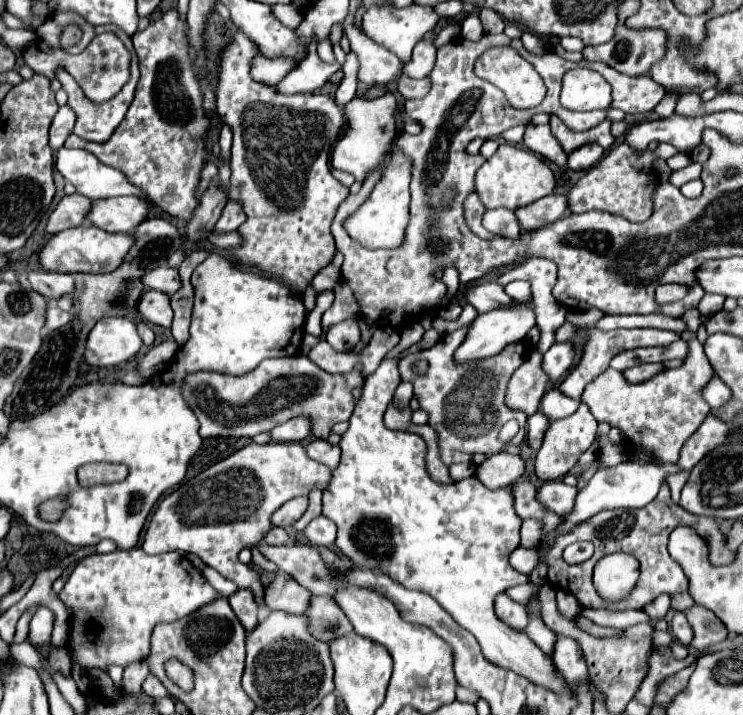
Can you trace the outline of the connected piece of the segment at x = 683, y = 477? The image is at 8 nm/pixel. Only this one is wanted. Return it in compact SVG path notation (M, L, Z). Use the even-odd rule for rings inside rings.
M682 471L678 473L679 475L670 475L666 482L670 488L671 497L674 503L678 504L680 502L680 493L689 478L689 472Z

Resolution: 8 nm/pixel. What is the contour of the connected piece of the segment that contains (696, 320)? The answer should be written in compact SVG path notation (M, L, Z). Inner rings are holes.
M688 310L688 312L684 314L684 320L688 322L688 330L692 330L692 332L696 332L696 330L698 330L702 324L706 324L710 318L712 318L712 316L702 316L700 310Z

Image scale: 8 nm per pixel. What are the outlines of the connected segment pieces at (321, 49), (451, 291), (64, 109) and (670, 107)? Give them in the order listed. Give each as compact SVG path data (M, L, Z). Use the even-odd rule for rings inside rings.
M324 38L324 40L318 44L318 56L320 56L324 62L328 62L328 64L334 62L334 52L332 52L332 42L330 42L330 38Z
M446 268L442 277L442 282L447 287L446 297L452 297L460 290L460 278L456 268Z
M60 106L60 110L54 116L54 122L50 126L50 146L52 150L58 150L64 146L66 138L72 134L76 124L76 114L70 106Z
M668 92L660 104L656 106L656 114L660 118L666 118L666 116L672 116L674 114L674 108L676 108L676 102L678 102L678 94L676 92Z

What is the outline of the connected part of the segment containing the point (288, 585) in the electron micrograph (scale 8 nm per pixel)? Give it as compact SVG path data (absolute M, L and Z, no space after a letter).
M278 574L276 580L266 586L266 608L284 610L288 614L304 614L310 606L312 594L302 588L290 574Z

